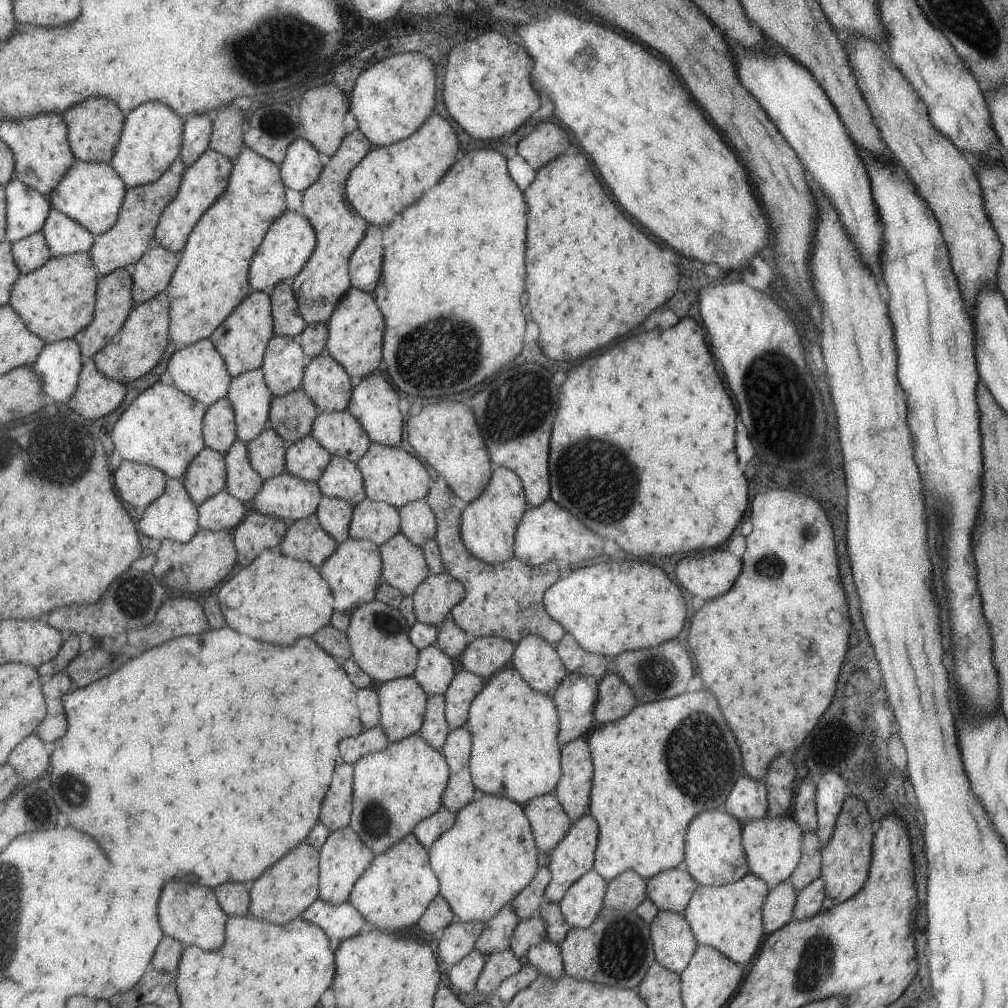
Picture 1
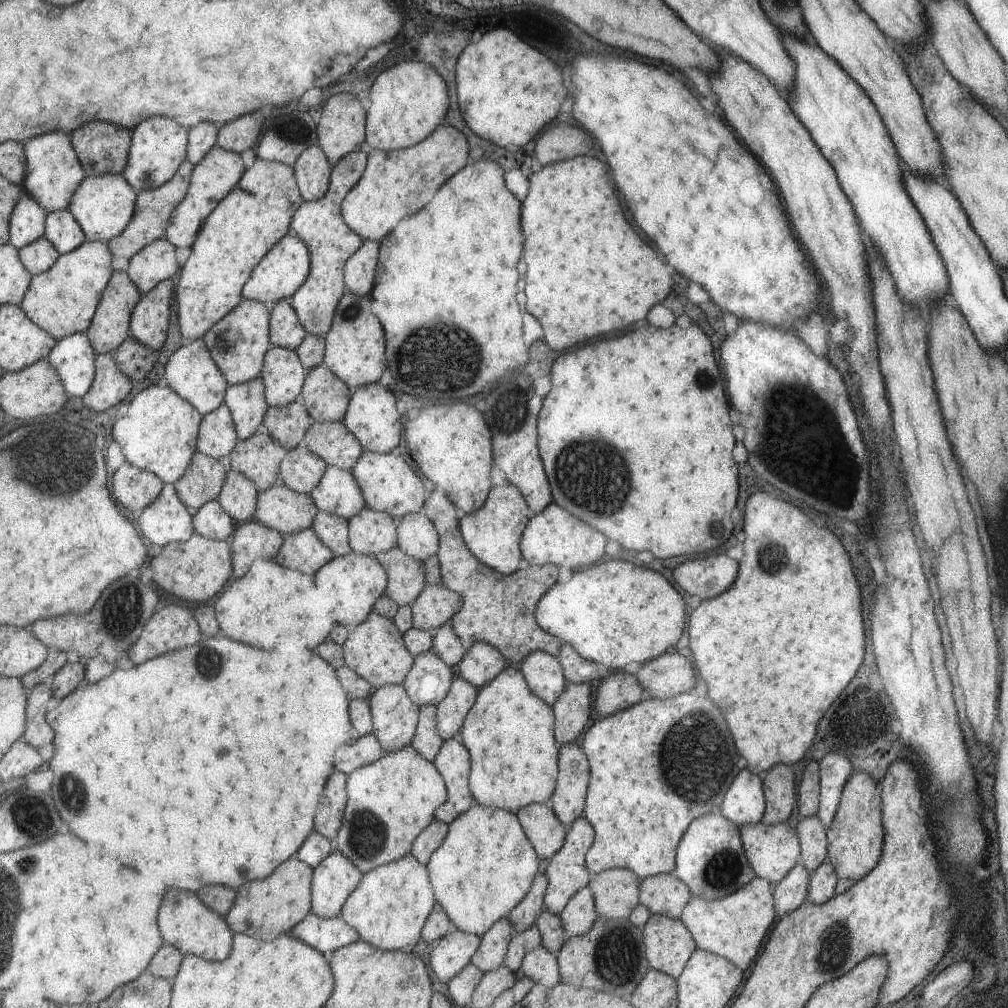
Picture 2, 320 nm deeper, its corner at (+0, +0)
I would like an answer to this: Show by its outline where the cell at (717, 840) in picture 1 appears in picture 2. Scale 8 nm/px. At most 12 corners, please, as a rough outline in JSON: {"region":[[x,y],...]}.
{"region":[[694,818],[672,873],[693,897],[720,899],[755,877],[739,827]]}

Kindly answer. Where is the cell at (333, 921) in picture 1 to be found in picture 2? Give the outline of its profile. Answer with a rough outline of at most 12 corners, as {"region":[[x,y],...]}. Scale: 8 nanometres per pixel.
{"region":[[307,913],[288,933],[321,954],[360,940],[339,915]]}

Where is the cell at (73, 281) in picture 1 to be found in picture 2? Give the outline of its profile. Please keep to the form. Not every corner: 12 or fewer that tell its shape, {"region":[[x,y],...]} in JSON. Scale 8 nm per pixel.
{"region":[[83,241],[32,275],[21,310],[56,341],[85,333],[113,273]]}

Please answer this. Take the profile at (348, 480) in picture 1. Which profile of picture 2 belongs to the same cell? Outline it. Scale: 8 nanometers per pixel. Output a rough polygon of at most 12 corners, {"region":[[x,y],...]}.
{"region":[[325,469],[309,495],[347,520],[366,506],[351,471]]}

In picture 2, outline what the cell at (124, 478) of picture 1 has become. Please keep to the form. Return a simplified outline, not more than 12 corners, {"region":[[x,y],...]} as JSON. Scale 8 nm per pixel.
{"region":[[124,461],[113,473],[115,500],[131,512],[157,498],[164,482]]}

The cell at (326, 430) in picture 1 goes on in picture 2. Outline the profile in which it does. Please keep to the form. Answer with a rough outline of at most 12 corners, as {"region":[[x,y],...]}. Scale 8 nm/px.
{"region":[[342,421],[314,422],[301,445],[327,467],[353,468],[363,451]]}

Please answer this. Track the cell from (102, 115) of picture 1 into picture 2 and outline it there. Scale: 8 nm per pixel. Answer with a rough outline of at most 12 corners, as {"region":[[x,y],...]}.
{"region":[[89,122],[70,134],[86,177],[122,174],[131,131]]}

